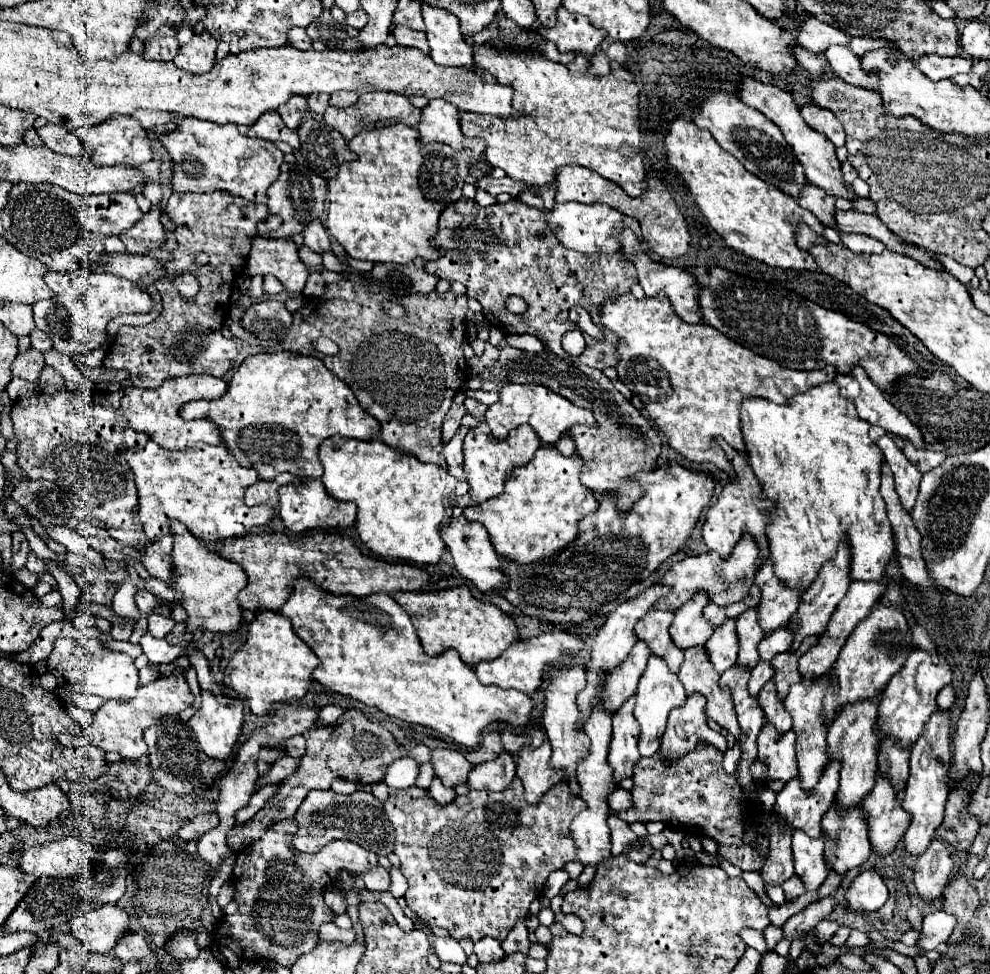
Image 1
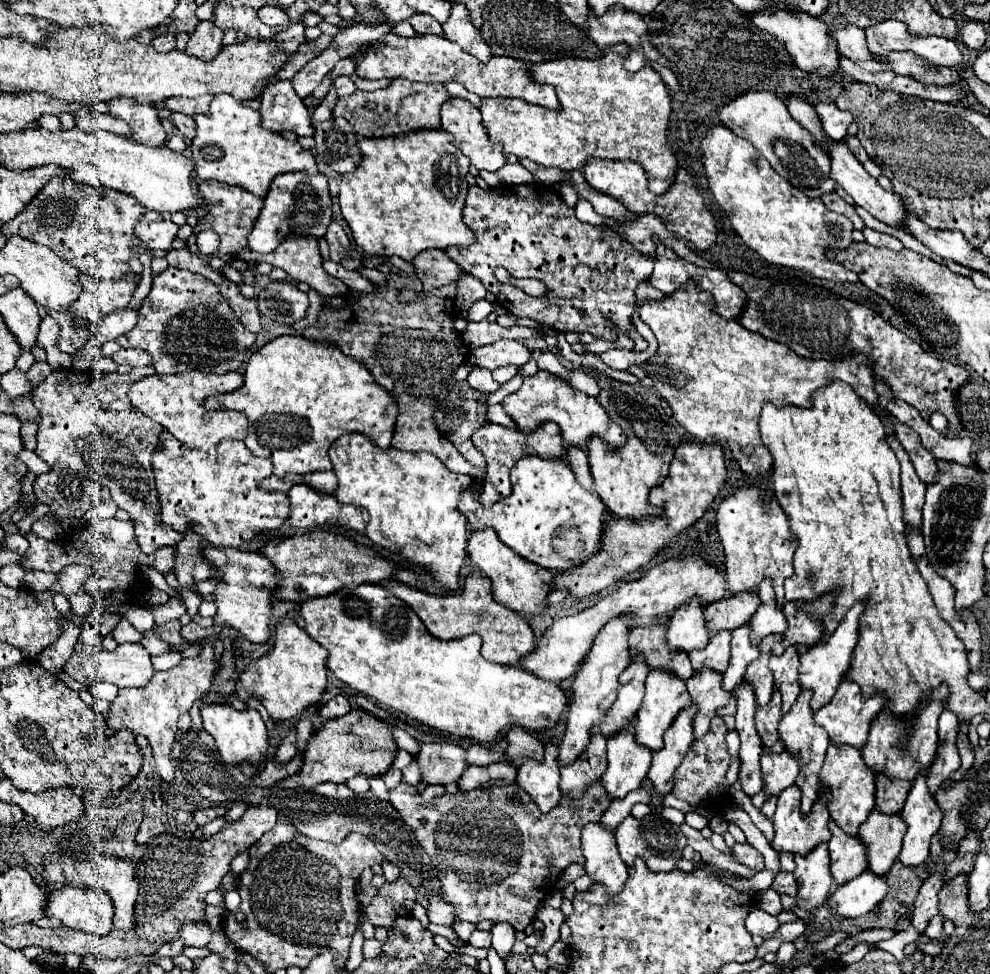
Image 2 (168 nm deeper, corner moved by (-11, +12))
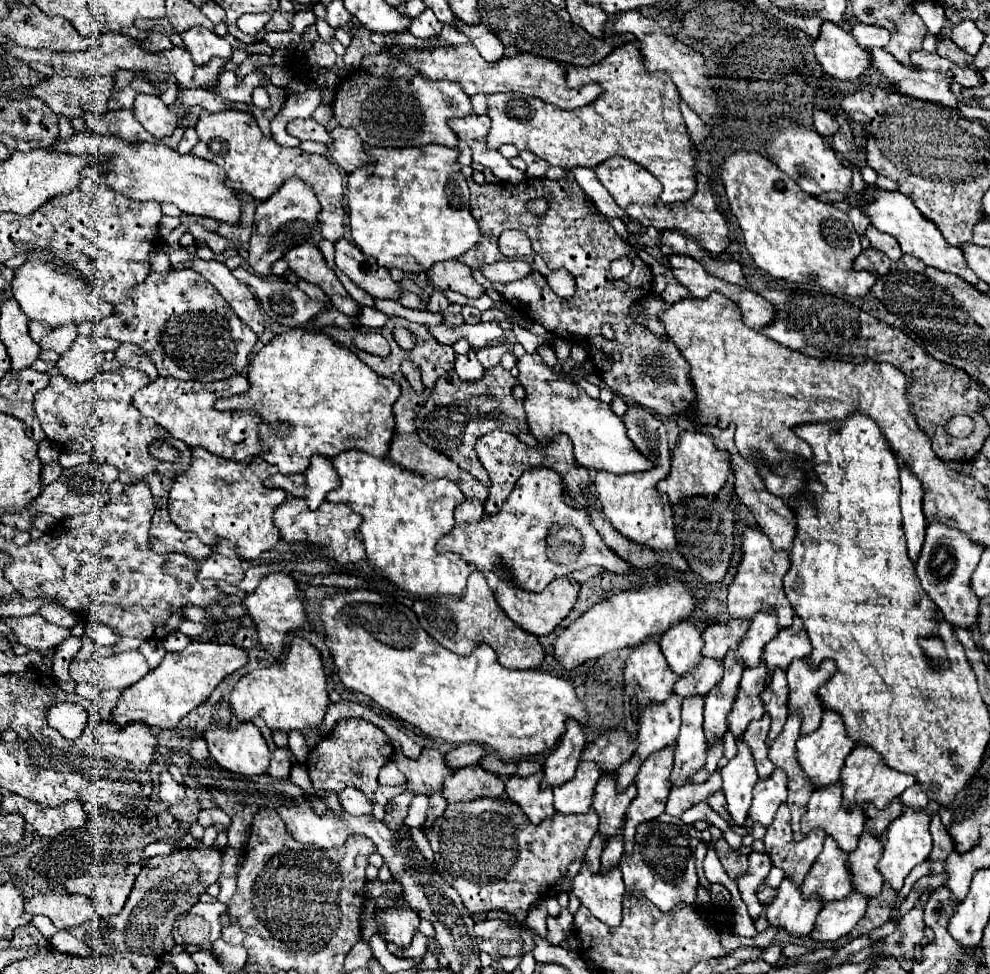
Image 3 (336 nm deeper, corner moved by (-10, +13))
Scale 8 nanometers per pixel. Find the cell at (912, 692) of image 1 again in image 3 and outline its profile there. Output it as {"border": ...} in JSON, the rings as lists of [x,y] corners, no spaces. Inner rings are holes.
{"border":[[[858,744],[850,752],[850,756],[846,758],[846,764],[844,764],[842,774],[840,774],[840,782],[844,784],[844,788],[842,788],[844,790],[844,806],[852,806],[852,804],[866,806],[866,804],[874,802],[876,808],[886,808],[892,798],[900,796],[916,780],[914,780],[914,776],[890,770],[878,752],[872,752],[870,746],[866,746],[866,744]]]}

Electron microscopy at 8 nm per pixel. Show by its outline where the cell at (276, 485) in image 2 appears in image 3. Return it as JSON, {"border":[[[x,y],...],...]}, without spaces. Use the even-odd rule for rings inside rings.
{"border":[[[312,456],[308,470],[302,474],[274,474],[268,480],[264,480],[264,486],[268,488],[282,488],[292,496],[304,496],[310,510],[316,510],[324,502],[326,494],[336,490],[338,484],[340,478],[334,472],[330,458],[324,456]]]}

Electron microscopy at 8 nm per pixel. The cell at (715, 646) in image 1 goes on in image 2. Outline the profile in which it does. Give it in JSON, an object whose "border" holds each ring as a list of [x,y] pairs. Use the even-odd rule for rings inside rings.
{"border":[[[717,633],[709,639],[709,645],[703,651],[689,653],[693,675],[701,673],[703,669],[711,669],[715,673],[725,673],[729,663],[729,637],[731,633]]]}

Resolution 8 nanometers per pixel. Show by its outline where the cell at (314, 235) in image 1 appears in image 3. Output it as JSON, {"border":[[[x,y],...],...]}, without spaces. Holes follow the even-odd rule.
{"border":[[[346,238],[336,240],[334,248],[336,248],[336,266],[362,290],[366,290],[374,298],[398,300],[402,288],[398,286],[398,282],[390,278],[388,270],[376,264],[374,258],[360,252],[360,248],[356,248]]]}

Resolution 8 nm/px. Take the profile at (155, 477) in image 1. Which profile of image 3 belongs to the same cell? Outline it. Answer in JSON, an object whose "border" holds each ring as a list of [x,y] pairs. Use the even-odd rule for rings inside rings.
{"border":[[[190,448],[190,466],[188,466],[188,470],[178,474],[172,480],[170,494],[168,494],[168,514],[170,514],[170,520],[180,530],[198,534],[198,538],[204,544],[212,546],[216,542],[216,538],[224,538],[230,544],[234,544],[234,550],[242,558],[254,560],[264,550],[274,548],[278,538],[280,538],[280,532],[276,532],[276,524],[272,522],[272,514],[284,502],[284,498],[286,498],[284,490],[264,488],[262,478],[258,474],[254,474],[246,462],[226,460],[226,458],[220,458],[220,456],[204,450],[204,448]]]}

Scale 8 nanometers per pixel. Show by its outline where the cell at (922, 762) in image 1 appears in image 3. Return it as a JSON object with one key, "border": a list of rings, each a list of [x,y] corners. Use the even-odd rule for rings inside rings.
{"border":[[[904,808],[904,812],[888,826],[886,830],[886,842],[884,842],[884,856],[878,862],[878,870],[882,872],[884,880],[892,884],[894,890],[902,888],[904,878],[910,874],[910,870],[928,860],[932,850],[932,836],[930,836],[930,816],[926,810],[914,810],[914,808]]]}

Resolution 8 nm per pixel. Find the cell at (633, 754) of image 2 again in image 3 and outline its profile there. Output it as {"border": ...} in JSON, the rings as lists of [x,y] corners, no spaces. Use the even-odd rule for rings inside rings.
{"border":[[[604,772],[600,782],[596,784],[592,808],[600,816],[598,832],[606,838],[614,836],[624,820],[626,808],[636,798],[636,784],[630,784],[624,792],[616,790],[616,776],[612,772]]]}

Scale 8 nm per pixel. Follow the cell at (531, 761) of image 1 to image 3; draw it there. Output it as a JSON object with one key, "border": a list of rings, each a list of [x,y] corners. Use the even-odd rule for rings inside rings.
{"border":[[[544,772],[520,778],[506,778],[506,794],[516,802],[532,824],[540,824],[544,818],[550,818],[556,810],[552,808],[552,788],[542,786]]]}

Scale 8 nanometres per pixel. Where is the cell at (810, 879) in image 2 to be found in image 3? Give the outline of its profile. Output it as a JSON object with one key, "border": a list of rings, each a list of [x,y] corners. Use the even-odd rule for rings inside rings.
{"border":[[[784,878],[778,896],[768,906],[768,922],[770,926],[778,926],[790,934],[806,936],[812,932],[820,908],[820,900],[802,900],[800,886]]]}

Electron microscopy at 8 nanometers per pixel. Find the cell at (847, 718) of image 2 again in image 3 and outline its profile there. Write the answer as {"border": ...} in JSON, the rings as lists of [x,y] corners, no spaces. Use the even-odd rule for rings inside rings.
{"border":[[[824,710],[822,722],[820,722],[816,732],[810,732],[808,736],[800,736],[796,742],[800,766],[804,768],[804,772],[810,776],[810,780],[816,786],[834,784],[840,778],[840,768],[844,766],[844,760],[852,752],[854,746],[856,746],[856,742],[848,736],[842,716],[838,712],[832,712],[832,710]]]}

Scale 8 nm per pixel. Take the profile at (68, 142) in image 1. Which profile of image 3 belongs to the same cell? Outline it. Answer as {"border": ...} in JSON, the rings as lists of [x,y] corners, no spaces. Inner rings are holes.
{"border":[[[116,110],[116,112],[106,112],[104,116],[94,116],[88,114],[84,116],[86,126],[96,132],[96,134],[112,134],[120,136],[128,142],[134,140],[144,140],[144,142],[156,142],[152,134],[148,134],[140,122],[132,116],[132,110]]]}

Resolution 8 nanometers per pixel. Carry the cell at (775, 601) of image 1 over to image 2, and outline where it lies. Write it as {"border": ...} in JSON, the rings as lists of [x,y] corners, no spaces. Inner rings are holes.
{"border":[[[771,581],[761,583],[759,599],[761,599],[761,605],[751,621],[751,643],[753,645],[759,645],[765,635],[785,633],[785,629],[787,629],[787,619],[785,619],[783,611],[777,609]]]}

